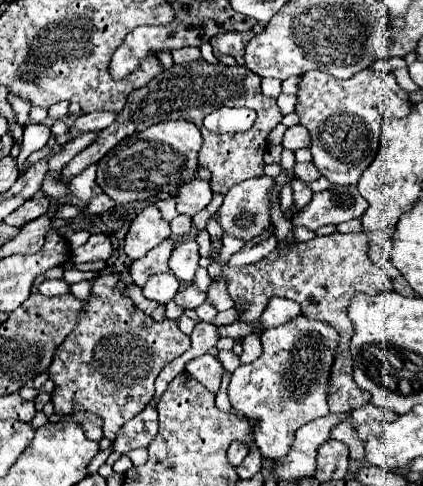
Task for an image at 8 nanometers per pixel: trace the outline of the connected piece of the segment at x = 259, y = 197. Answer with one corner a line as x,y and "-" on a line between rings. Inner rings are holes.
261,175
261,177
253,177
249,181
243,181
243,183
231,187
227,191
225,201
217,215
217,223
221,225
221,229
225,233
229,233
231,237
237,237
243,241
259,237
271,225
269,193
273,191
273,185
275,185
273,177
-
243,211
249,211
255,215
253,225
247,229
239,229
235,225
235,217

